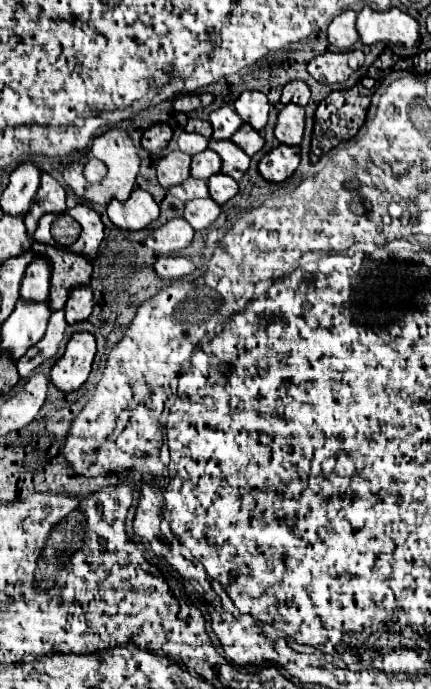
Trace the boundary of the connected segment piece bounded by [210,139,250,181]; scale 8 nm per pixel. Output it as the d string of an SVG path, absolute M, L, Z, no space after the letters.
M210 139L210 149L214 149L222 159L222 173L240 181L250 167L250 157L232 141Z

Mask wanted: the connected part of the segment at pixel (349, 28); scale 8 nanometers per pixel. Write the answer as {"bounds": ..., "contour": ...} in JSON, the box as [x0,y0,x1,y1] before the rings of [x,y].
{"bounds":[328,9,360,49],"contour":[[[348,9],[340,13],[328,27],[328,41],[338,49],[350,49],[360,37],[356,37],[356,11]]]}

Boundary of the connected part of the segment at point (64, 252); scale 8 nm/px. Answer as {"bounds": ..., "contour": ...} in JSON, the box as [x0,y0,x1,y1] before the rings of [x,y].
{"bounds":[32,243,92,311],"contour":[[[32,243],[32,251],[36,257],[44,257],[50,267],[52,267],[52,277],[50,277],[50,297],[48,297],[48,307],[50,311],[58,311],[66,305],[68,293],[74,287],[84,287],[90,283],[90,273],[92,265],[86,257],[76,255],[68,249],[52,247],[52,245],[40,245]]]}

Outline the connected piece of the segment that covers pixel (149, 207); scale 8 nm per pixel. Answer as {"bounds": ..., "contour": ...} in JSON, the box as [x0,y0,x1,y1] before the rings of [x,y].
{"bounds":[108,189,160,231],"contour":[[[134,189],[126,201],[110,201],[108,219],[122,231],[140,231],[158,219],[160,207],[154,197],[142,189]]]}

